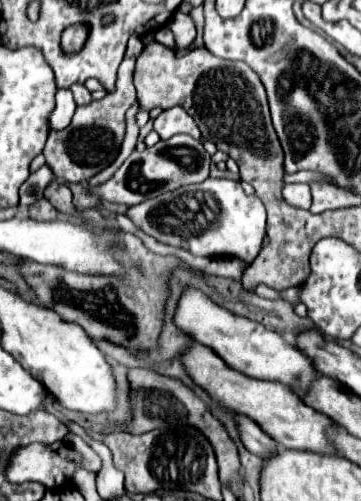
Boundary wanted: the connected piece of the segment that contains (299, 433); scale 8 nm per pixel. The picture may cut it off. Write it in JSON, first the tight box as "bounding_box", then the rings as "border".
{"bounding_box":[183,342,341,456],"border":[[[197,342],[185,354],[183,364],[187,366],[187,372],[191,374],[191,378],[201,388],[205,388],[215,400],[219,400],[227,408],[233,408],[239,414],[255,420],[279,444],[279,448],[309,450],[309,452],[315,452],[315,454],[337,454],[337,456],[341,456],[333,448],[333,444],[329,444],[329,438],[325,436],[325,428],[329,428],[329,424],[335,424],[335,422],[329,416],[309,408],[285,384],[249,378],[249,376],[229,368],[211,348],[205,348],[203,344],[197,344]]]}

